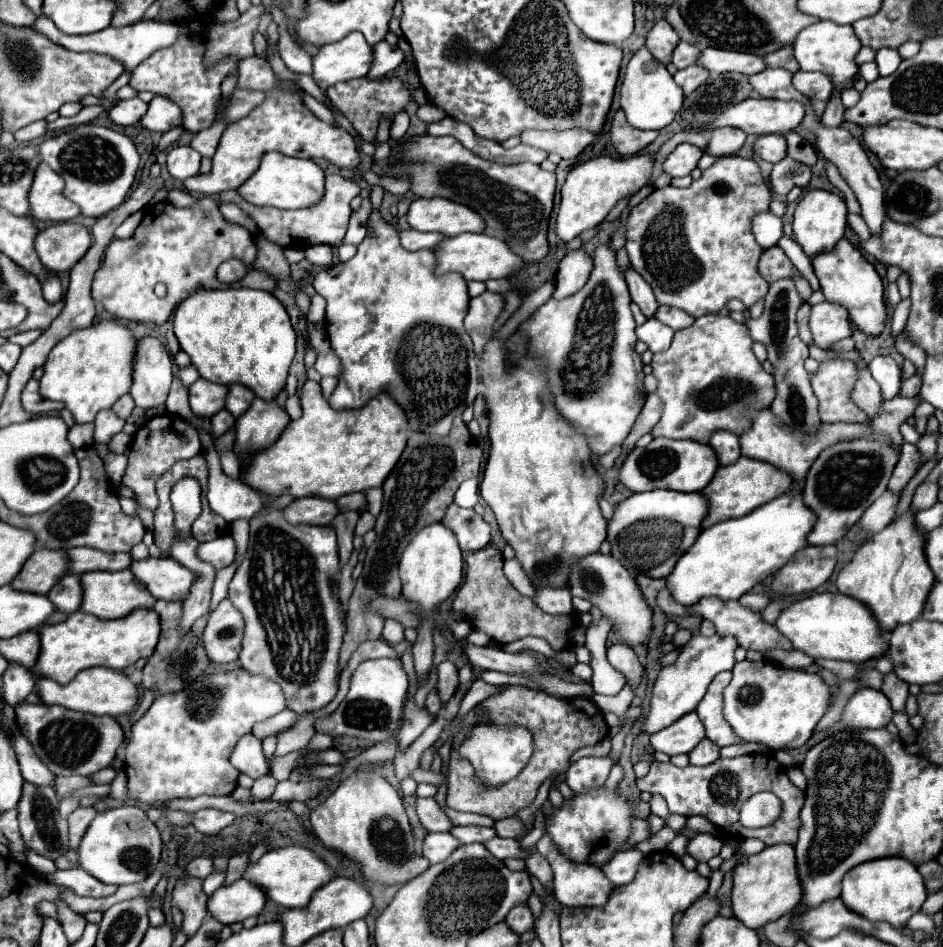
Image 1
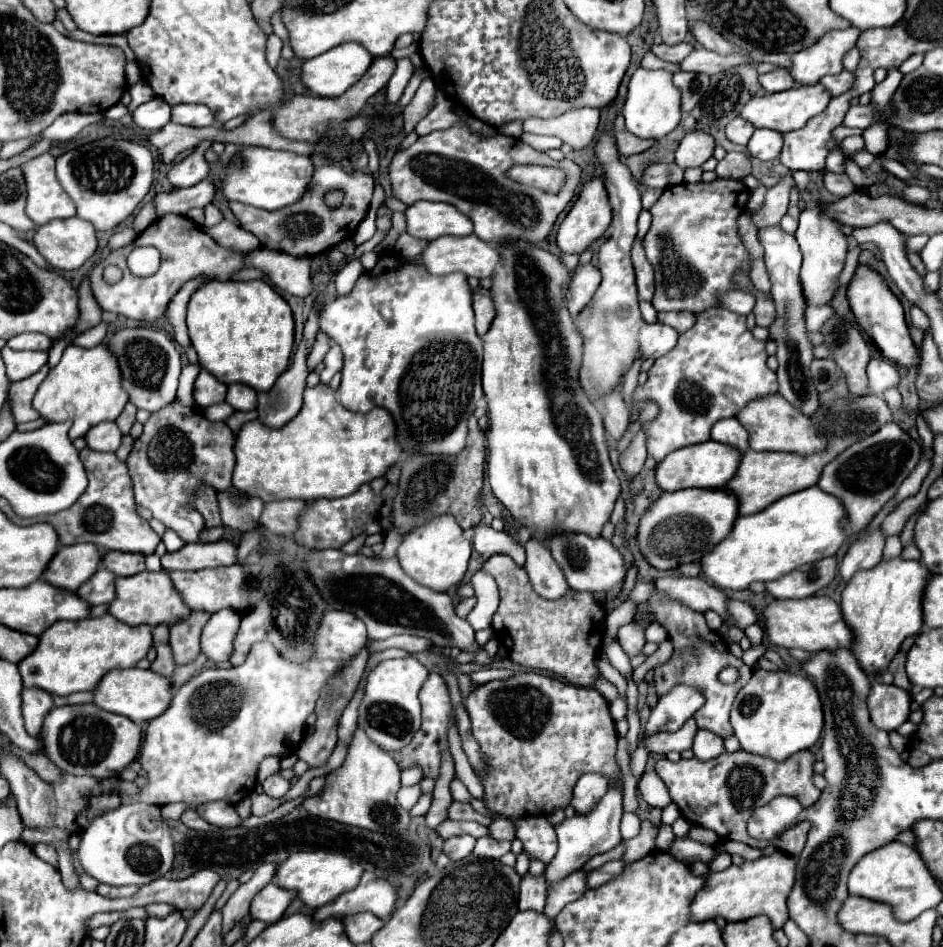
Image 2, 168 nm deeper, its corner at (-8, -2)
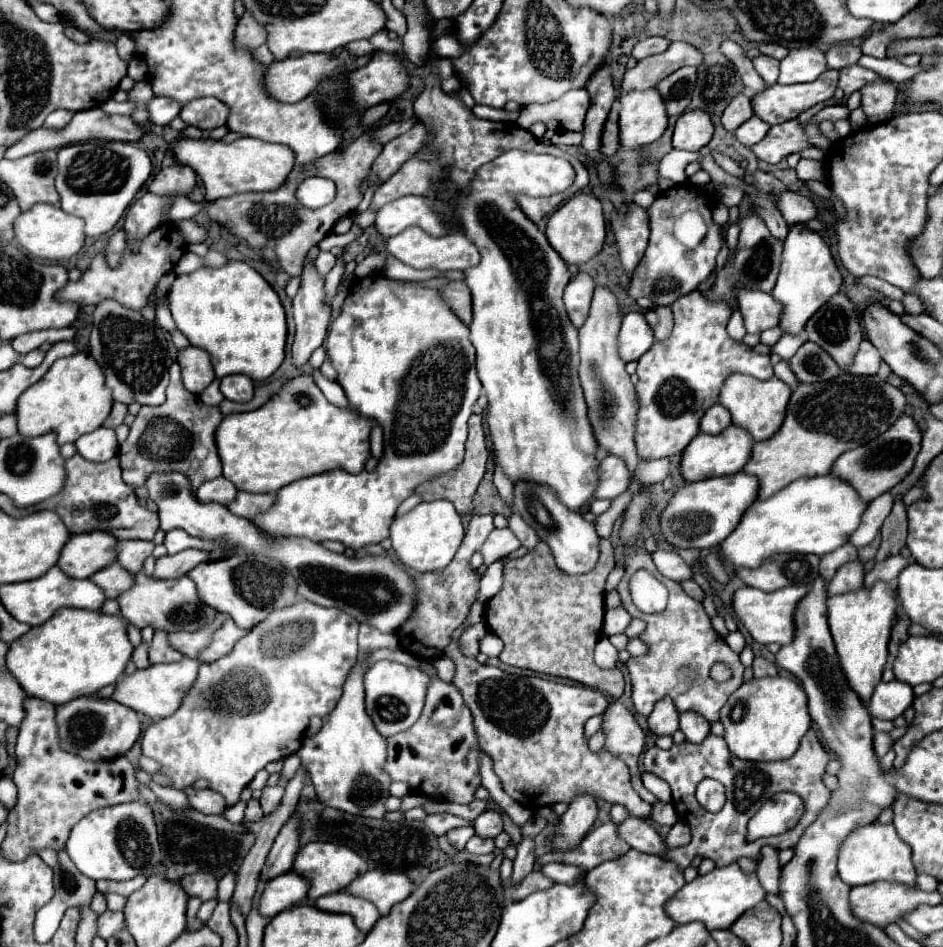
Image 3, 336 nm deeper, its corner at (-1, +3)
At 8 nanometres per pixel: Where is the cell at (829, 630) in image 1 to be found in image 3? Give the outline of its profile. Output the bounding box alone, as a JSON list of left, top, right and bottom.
[732,585,808,645]

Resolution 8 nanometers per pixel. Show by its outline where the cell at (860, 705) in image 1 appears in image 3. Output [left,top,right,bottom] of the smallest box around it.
[868,679,914,721]

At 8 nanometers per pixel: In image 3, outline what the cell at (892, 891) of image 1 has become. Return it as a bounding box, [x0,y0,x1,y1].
[838,823,916,887]

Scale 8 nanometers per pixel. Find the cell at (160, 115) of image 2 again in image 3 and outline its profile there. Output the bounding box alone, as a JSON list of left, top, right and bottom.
[148,97,182,125]

